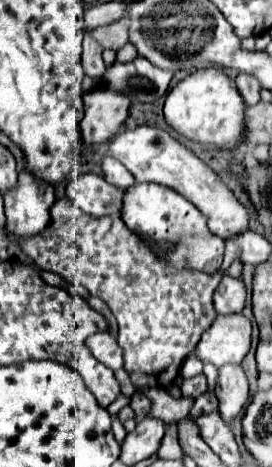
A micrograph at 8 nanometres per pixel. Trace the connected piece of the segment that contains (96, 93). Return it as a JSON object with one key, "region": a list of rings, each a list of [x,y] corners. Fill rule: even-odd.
{"region":[[[98,88],[84,96],[84,118],[80,134],[86,144],[104,142],[118,134],[130,114],[132,100],[110,88]]]}

